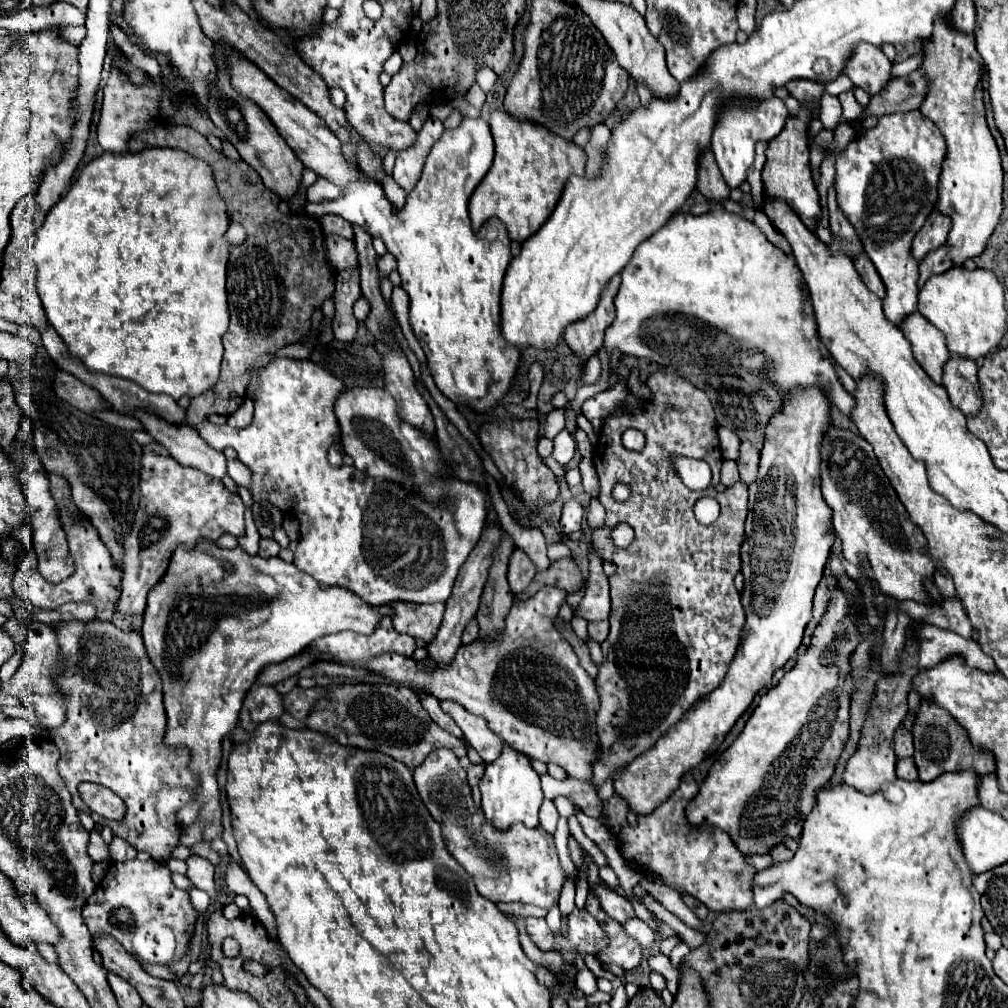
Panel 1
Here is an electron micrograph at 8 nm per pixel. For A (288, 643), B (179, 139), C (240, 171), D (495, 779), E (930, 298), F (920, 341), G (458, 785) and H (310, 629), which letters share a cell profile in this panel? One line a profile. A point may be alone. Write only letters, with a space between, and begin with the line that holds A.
A H
B C
D
E
F
G

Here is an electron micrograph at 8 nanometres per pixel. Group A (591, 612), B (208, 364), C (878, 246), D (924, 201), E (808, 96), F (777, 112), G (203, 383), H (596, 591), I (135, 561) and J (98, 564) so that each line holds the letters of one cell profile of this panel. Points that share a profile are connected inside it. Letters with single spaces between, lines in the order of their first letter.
A H
B G
C D
E
F
I
J

